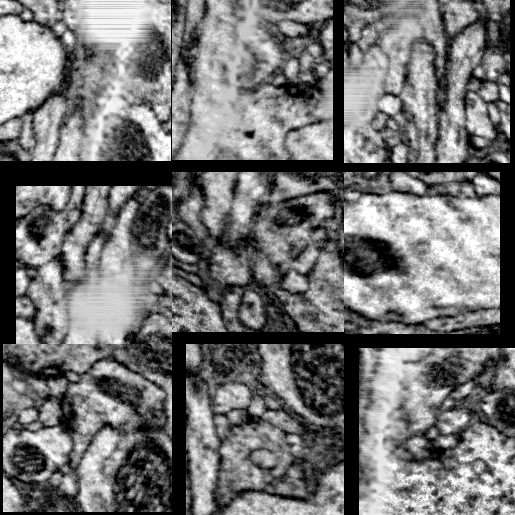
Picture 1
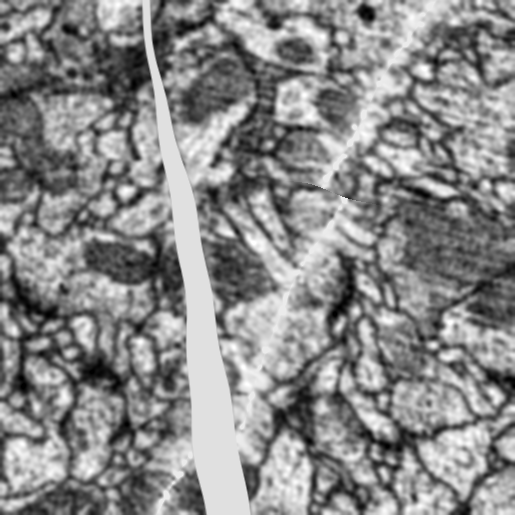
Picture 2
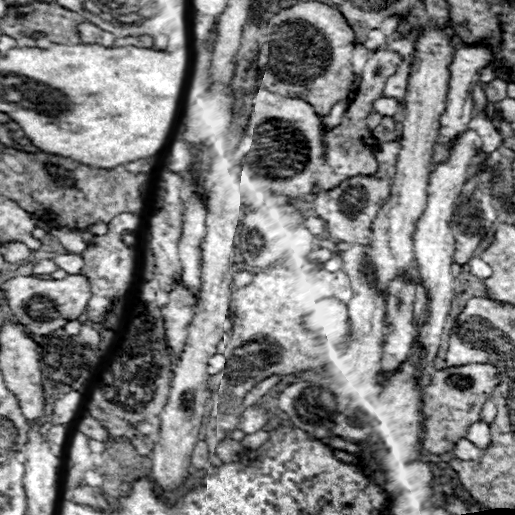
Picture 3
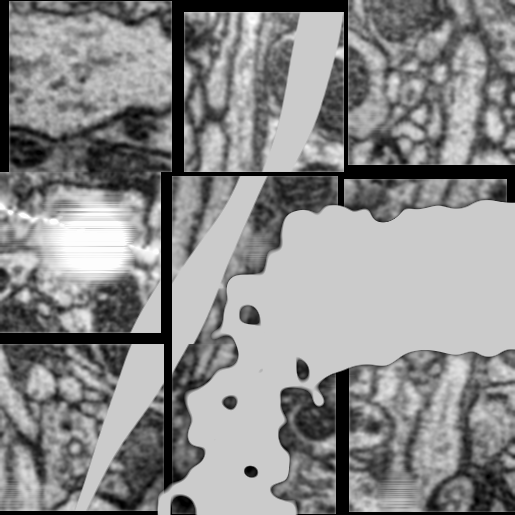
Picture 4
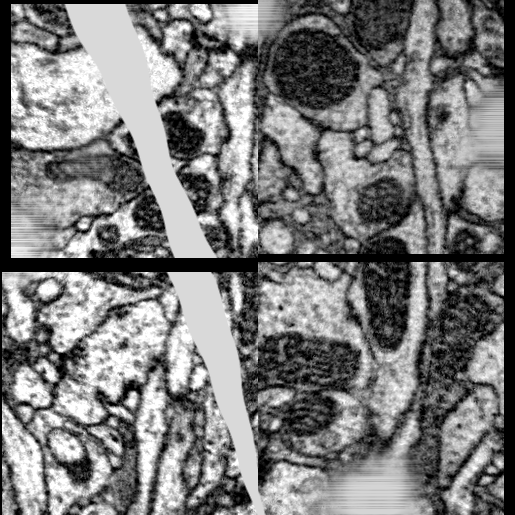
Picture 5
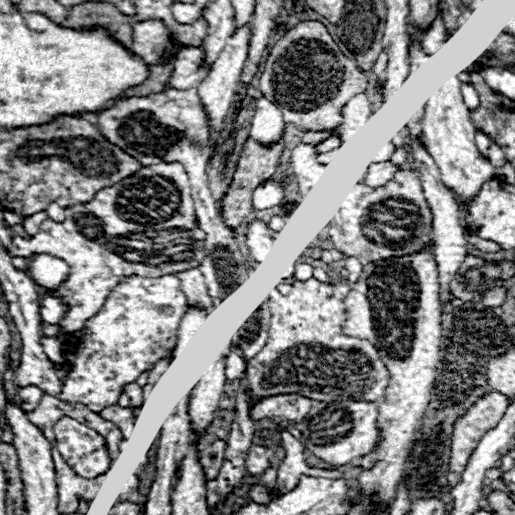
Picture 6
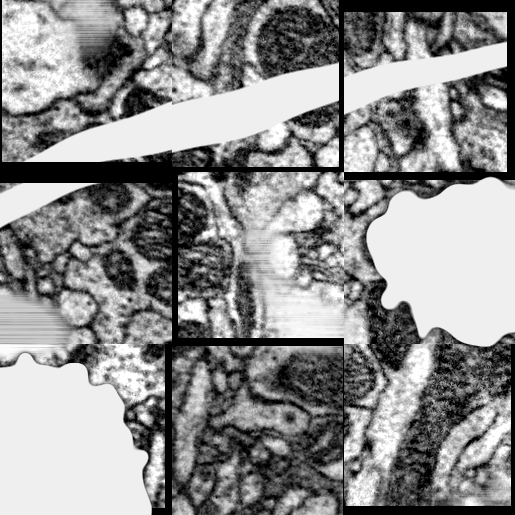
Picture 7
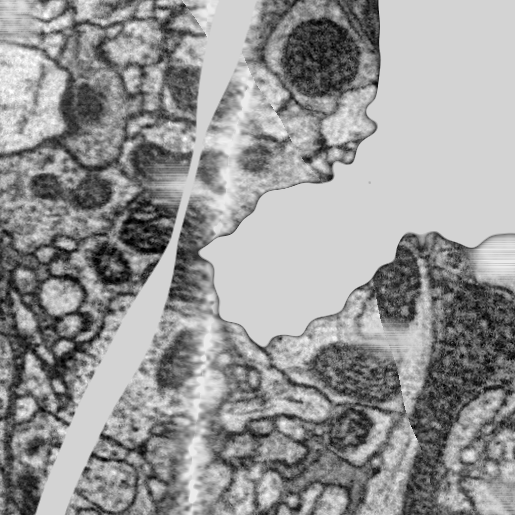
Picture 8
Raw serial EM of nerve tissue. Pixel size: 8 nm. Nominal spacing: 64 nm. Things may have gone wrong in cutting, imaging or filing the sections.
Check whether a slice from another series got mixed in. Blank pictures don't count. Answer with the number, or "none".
2

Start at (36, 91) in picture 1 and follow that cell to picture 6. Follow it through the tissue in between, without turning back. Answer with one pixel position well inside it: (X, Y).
(23, 69)

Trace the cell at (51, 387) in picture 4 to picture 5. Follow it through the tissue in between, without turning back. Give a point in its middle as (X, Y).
(31, 387)

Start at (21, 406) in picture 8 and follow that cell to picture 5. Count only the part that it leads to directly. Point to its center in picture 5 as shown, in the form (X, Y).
(24, 412)

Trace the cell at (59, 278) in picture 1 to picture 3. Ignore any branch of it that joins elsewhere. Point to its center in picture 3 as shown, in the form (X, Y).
(360, 364)

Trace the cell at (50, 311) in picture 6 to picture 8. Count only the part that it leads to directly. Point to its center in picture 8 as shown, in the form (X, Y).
(71, 326)

